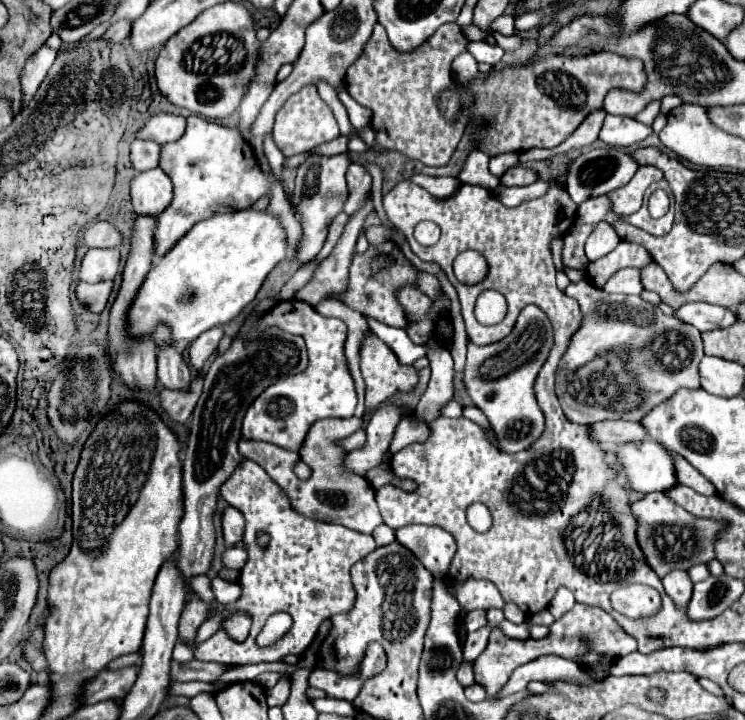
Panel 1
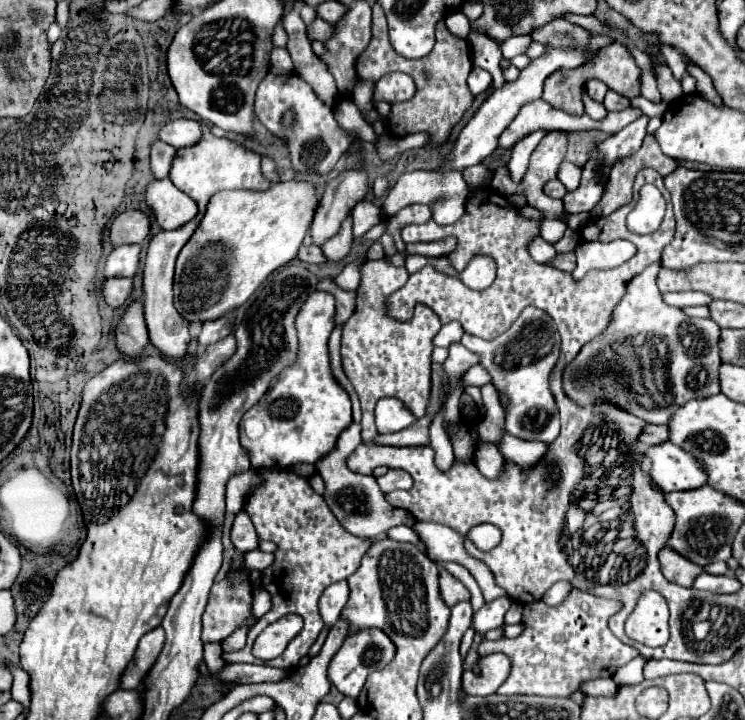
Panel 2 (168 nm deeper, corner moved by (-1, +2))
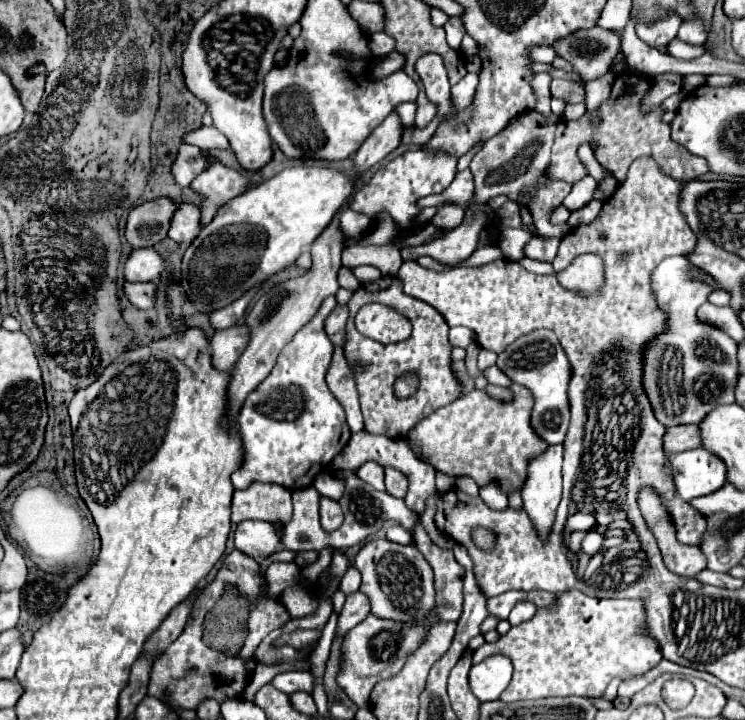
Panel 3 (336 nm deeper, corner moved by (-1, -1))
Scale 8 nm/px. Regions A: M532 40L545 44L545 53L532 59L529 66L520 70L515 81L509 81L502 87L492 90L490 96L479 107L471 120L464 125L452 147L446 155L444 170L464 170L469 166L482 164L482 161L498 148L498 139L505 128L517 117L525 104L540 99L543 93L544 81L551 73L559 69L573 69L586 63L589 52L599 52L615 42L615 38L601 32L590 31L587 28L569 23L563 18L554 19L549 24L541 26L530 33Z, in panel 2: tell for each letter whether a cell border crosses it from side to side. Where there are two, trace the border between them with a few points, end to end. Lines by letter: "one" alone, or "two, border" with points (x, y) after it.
A: two, border (590, 31), (586, 42), (578, 46), (545, 44)

